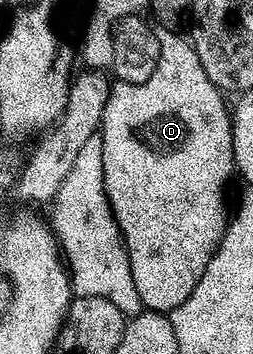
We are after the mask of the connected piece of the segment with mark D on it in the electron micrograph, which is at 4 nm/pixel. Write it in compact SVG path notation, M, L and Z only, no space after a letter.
M180 38L176 46L171 46L167 40L158 44L158 64L154 64L154 73L150 80L142 80L142 84L130 84L119 80L113 81L106 100L104 115L100 121L99 135L102 140L102 170L104 172L104 187L108 202L112 206L112 214L120 229L120 237L124 239L124 246L128 250L130 272L134 276L134 288L138 288L138 296L142 296L144 310L148 312L171 312L178 308L194 292L198 280L202 280L202 272L210 264L220 248L220 241L224 239L224 232L228 229L230 210L224 207L224 189L228 181L234 178L234 163L232 160L232 120L229 103L224 103L225 95L212 83L210 76L206 76L206 68L202 68L202 60L198 60L198 52L191 41Z

